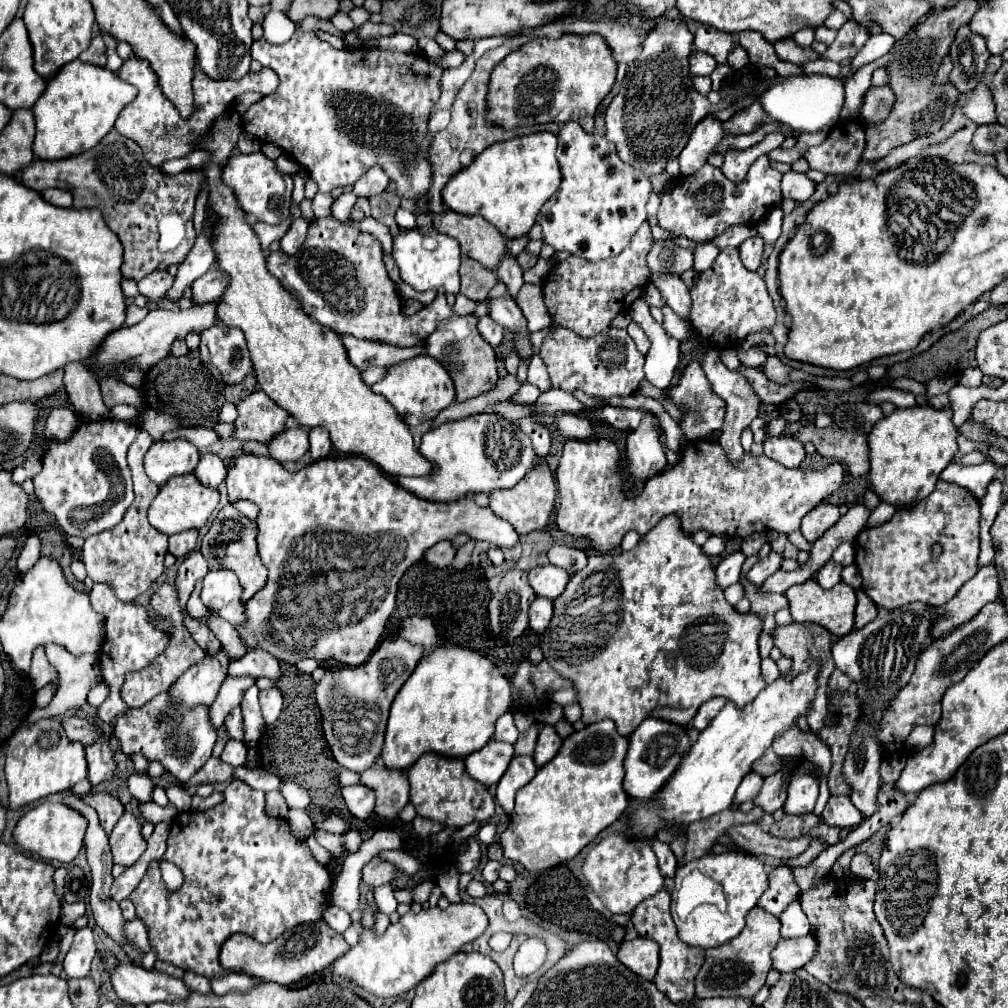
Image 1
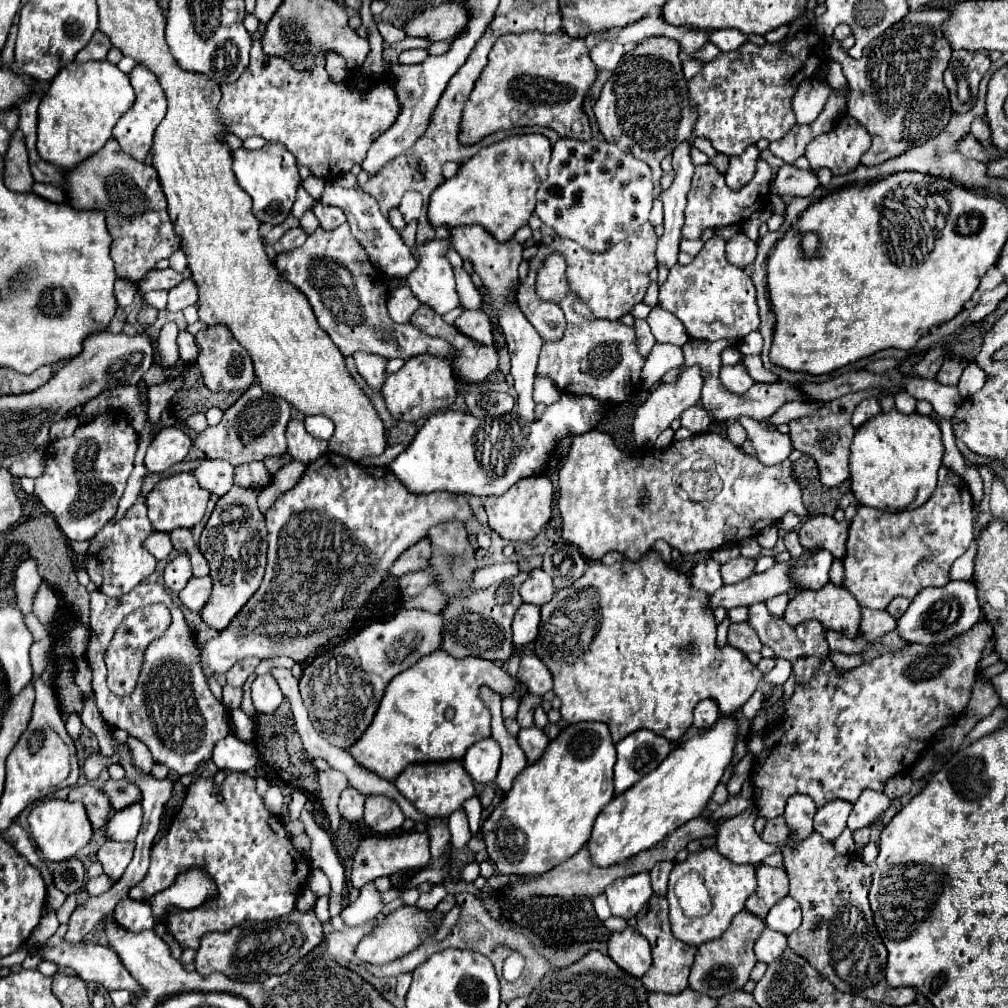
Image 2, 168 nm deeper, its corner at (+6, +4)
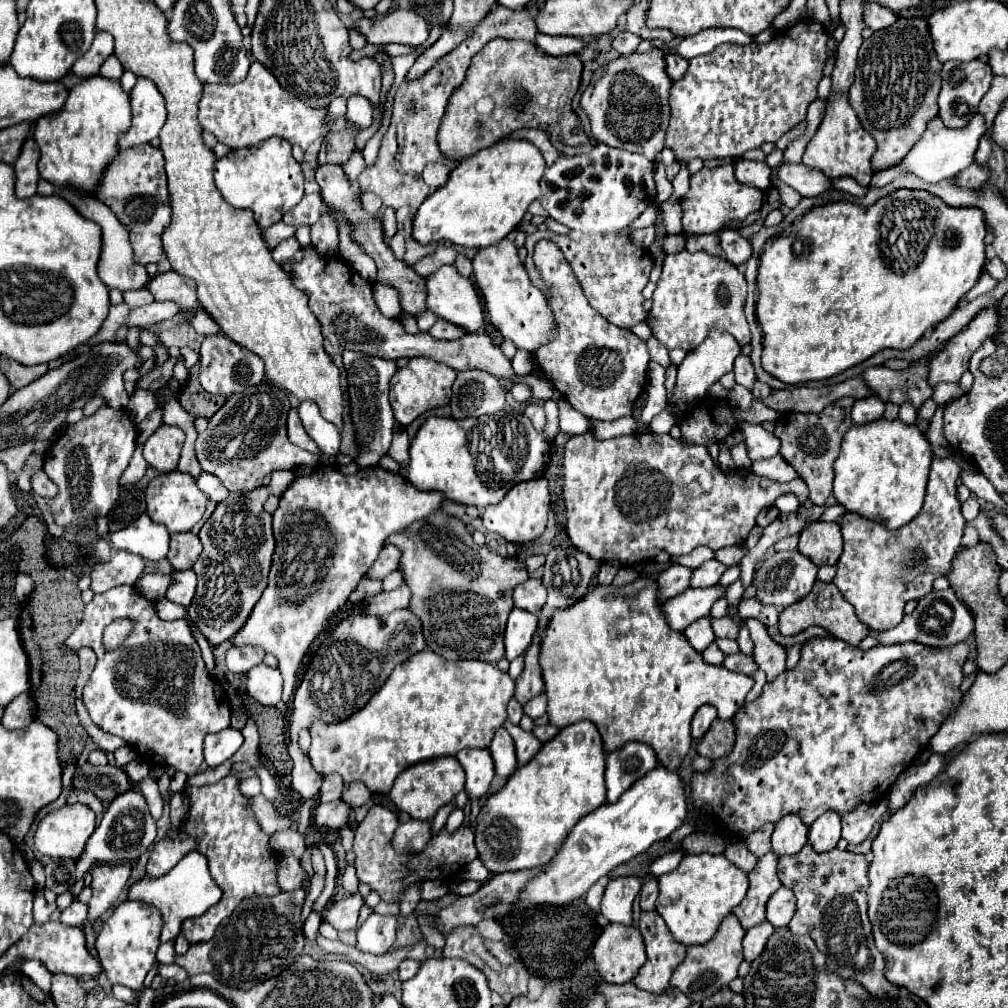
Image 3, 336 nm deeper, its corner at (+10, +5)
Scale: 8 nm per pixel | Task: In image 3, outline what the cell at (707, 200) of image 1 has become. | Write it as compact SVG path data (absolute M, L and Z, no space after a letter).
M722 165L716 169L702 169L690 177L690 189L680 199L680 205L684 211L684 217L682 217L684 233L686 235L716 233L726 223L744 221L750 213L760 211L762 201L764 201L764 191L758 191L754 187L746 187L736 181L734 165Z

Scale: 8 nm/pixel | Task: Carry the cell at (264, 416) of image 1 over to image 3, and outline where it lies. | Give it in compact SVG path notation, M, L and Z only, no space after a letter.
M272 383L248 387L244 393L234 393L210 417L208 429L196 439L196 457L202 471L216 475L232 493L246 493L260 487L264 475L274 471L292 471L300 465L314 465L316 457L288 441L286 417L290 401L286 391Z

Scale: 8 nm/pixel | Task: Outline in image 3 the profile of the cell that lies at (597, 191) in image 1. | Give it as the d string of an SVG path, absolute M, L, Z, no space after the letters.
M596 145L586 155L560 155L540 181L540 203L562 225L582 233L618 233L626 229L654 201L646 189L646 179L654 179L656 165L644 155Z

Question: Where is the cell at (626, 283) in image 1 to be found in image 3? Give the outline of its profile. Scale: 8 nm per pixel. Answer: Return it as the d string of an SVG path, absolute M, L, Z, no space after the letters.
M536 231L526 237L526 249L528 259L524 261L528 273L530 273L530 255L534 251L534 245L540 239L548 239L560 247L560 251L566 255L566 263L570 263L588 303L610 323L632 329L636 323L642 323L648 319L648 311L642 307L644 297L642 289L648 283L650 271L654 267L652 257L646 249L636 247L628 233L616 233L616 235L556 235L552 231Z

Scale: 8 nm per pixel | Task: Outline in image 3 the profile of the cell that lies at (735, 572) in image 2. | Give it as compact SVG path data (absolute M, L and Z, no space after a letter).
M710 559L692 571L690 587L712 587L724 571L726 571L726 567L722 563Z

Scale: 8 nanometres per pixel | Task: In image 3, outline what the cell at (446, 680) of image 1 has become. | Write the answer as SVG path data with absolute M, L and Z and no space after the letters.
M430 649L412 655L406 663L394 667L392 675L380 687L378 693L370 697L370 703L350 715L350 719L338 723L322 723L314 719L308 727L312 743L308 749L308 759L320 775L338 773L344 783L362 781L370 793L386 795L390 793L394 779L406 767L434 757L456 755L464 747L486 749L494 733L506 723L506 705L514 695L514 679L500 671L496 665L486 661L448 661Z

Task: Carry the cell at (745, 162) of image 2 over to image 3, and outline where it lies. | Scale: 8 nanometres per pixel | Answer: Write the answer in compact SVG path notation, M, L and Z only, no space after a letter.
M736 159L734 163L736 167L736 179L748 187L756 187L760 191L770 189L772 181L772 169L766 163L758 163L758 161L746 161L746 159Z

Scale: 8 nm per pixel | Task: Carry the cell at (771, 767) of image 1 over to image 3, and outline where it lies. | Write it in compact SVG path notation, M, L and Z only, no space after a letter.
M714 719L714 723L710 725L710 729L706 731L706 735L698 741L696 751L702 757L708 759L718 759L726 753L730 753L734 743L734 725L732 721L722 721L722 719Z

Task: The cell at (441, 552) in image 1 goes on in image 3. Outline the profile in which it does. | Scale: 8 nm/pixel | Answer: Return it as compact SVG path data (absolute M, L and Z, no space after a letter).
M388 543L388 545L382 547L378 559L372 563L366 577L368 579L384 579L388 573L398 569L398 563L400 563L400 551L398 551L398 547Z

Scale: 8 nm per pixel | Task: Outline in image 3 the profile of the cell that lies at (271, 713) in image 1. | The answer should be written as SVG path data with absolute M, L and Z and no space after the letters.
M260 663L252 667L246 675L248 675L246 689L258 703L266 707L276 707L280 703L282 675L276 667L268 667L266 663Z

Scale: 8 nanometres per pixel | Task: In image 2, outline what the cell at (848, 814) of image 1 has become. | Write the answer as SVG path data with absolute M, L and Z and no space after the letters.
M832 800L830 804L824 804L822 808L816 810L814 830L820 832L826 840L834 840L846 828L846 820L848 820L850 812L852 812L850 802Z

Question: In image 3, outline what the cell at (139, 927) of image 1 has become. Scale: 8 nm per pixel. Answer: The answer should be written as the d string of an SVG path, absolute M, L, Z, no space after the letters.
M124 901L120 903L114 913L102 925L96 937L96 955L100 965L110 979L110 983L120 983L130 987L132 991L142 989L144 977L156 963L156 949L160 945L160 931L162 931L162 915L158 907L144 903L144 901Z

